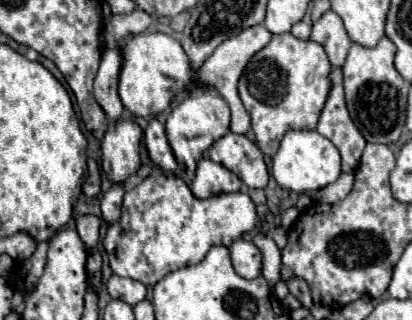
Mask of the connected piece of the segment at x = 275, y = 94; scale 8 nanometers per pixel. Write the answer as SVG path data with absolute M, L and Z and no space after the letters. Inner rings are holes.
M289 32L273 36L271 42L249 60L239 80L239 96L251 116L251 128L257 136L257 144L263 154L273 156L279 148L281 138L289 130L315 130L323 104L327 100L327 92L331 90L331 80L327 80L327 72L331 72L331 68L333 66L327 60L325 48L321 44L315 44L313 40L299 40Z

